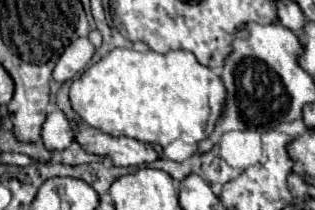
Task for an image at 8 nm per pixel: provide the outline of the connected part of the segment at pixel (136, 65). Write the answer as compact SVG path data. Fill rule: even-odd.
M115 48L71 84L69 96L73 110L87 126L107 132L109 136L127 136L165 148L173 140L197 144L209 138L219 122L219 116L223 116L223 100L227 100L227 90L223 88L223 80L219 80L211 68L199 64L187 50L159 54L153 50L137 52L129 48Z

